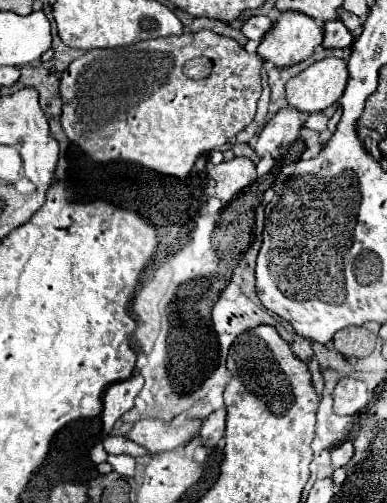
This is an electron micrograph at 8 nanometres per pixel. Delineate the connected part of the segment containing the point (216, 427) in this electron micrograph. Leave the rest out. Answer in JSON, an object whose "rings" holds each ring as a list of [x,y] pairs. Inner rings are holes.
{"rings":[[[225,408],[213,412],[201,426],[199,430],[199,436],[201,436],[201,442],[203,446],[207,448],[215,448],[219,444],[219,440],[223,438],[223,432],[225,432]]]}

